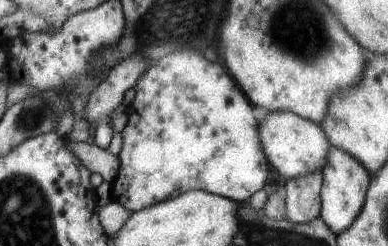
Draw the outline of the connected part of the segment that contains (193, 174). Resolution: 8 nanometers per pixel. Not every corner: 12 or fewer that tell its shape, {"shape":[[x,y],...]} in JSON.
{"shape":[[221,65],[143,73],[113,201],[189,189],[247,201],[269,163]]}

